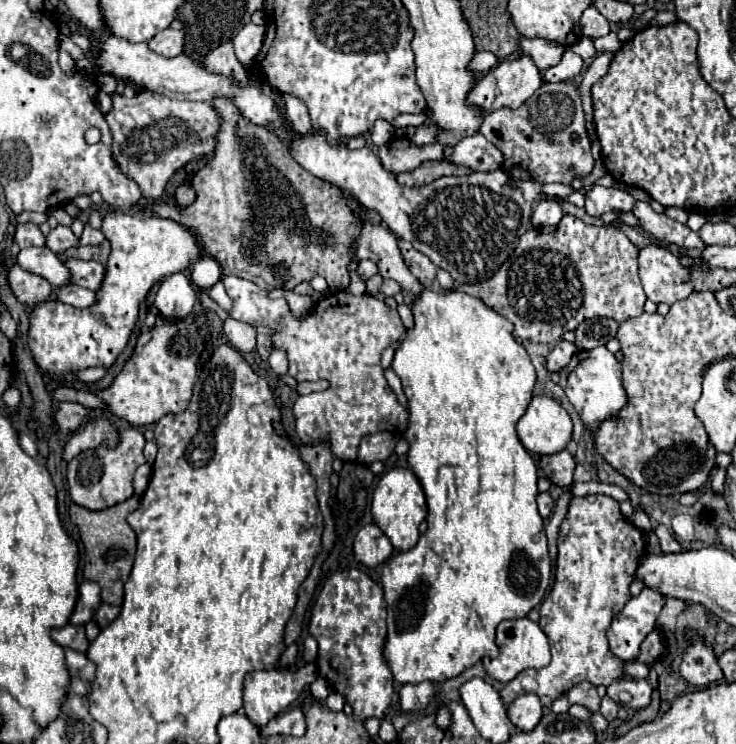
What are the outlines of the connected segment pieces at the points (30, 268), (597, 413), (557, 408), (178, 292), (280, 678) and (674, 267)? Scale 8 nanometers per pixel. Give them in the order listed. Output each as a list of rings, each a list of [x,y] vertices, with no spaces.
[[[47,246],[23,248],[19,252],[19,266],[23,266],[27,272],[47,278],[53,288],[71,284],[69,268],[65,266],[63,260],[59,260],[59,256],[55,252],[47,250]]]
[[[605,346],[577,354],[577,364],[569,368],[563,382],[563,390],[585,426],[589,428],[595,428],[605,418],[615,416],[627,404],[627,394],[621,384],[621,364]]]
[[[533,396],[527,412],[517,422],[517,436],[519,436],[521,444],[525,446],[525,450],[529,454],[535,454],[535,456],[555,454],[555,452],[563,450],[567,446],[567,442],[571,440],[571,430],[573,430],[573,424],[571,424],[567,410],[549,396]]]
[[[181,272],[167,276],[159,284],[159,292],[155,296],[155,306],[169,320],[179,320],[189,316],[193,312],[195,302],[197,302],[197,292],[191,280]]]
[[[305,664],[301,670],[261,670],[261,672],[251,672],[245,678],[245,688],[243,688],[243,710],[245,716],[257,726],[263,728],[273,716],[279,714],[279,710],[289,708],[303,692],[307,684],[311,684],[317,678],[317,668],[315,664]]]
[[[647,246],[639,250],[639,276],[645,294],[655,304],[675,304],[695,292],[691,274],[669,250]]]

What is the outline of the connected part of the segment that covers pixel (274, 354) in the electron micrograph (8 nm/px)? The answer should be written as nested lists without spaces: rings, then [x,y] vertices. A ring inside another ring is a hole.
[[[273,350],[269,356],[269,364],[272,370],[282,376],[288,371],[288,359],[282,350]]]

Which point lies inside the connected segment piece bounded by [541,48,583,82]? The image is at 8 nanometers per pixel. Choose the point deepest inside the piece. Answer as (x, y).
(570, 64)

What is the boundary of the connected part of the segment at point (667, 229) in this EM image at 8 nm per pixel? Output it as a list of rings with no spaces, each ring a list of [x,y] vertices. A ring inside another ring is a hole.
[[[635,202],[633,214],[639,220],[639,228],[659,242],[677,244],[687,250],[693,250],[693,248],[703,250],[705,248],[703,240],[695,232],[691,232],[687,226],[667,218],[665,214],[657,214],[647,202]]]

